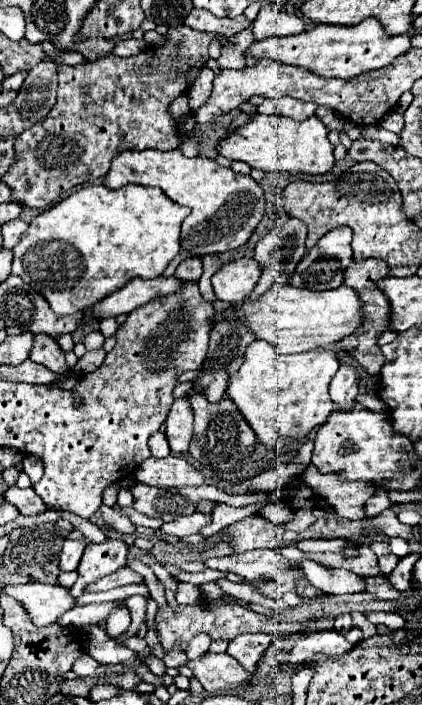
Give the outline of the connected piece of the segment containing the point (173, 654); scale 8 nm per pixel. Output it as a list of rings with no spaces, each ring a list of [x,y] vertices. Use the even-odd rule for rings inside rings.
[[[174,649],[164,655],[163,661],[169,668],[178,668],[179,666],[186,665],[188,657],[181,649]]]

